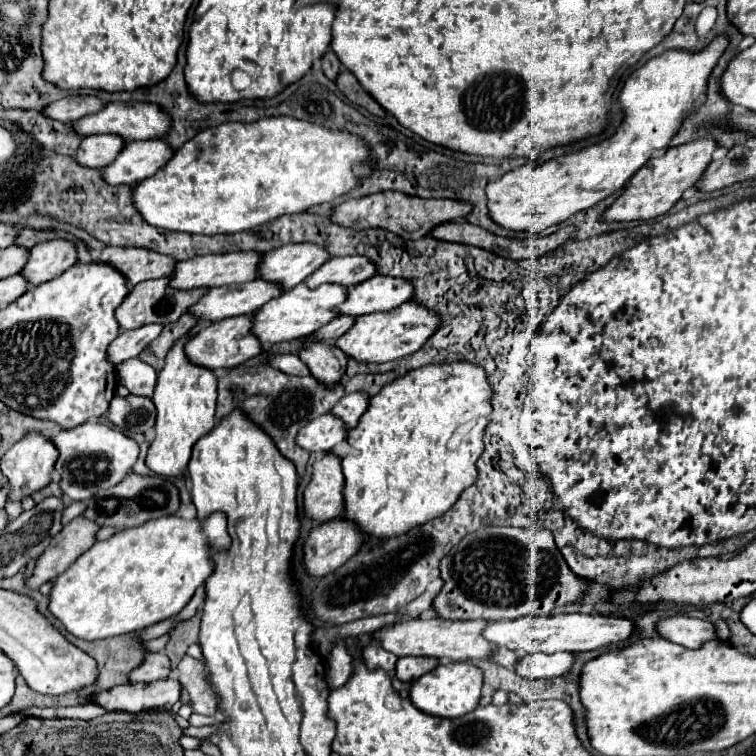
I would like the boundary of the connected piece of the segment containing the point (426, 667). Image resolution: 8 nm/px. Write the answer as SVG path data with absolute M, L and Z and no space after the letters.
M405 656L405 658L397 660L395 676L401 682L411 682L411 680L417 680L423 674L435 670L437 666L439 666L437 658L413 658L413 656Z

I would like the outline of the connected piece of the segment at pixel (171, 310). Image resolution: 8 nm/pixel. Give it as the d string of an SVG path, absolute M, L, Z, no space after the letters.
M165 278L161 280L147 280L137 284L135 288L129 290L129 294L125 296L125 300L121 302L121 306L115 310L115 318L119 322L119 330L133 330L133 328L141 328L143 324L171 324L175 322L179 316L185 314L185 310L197 302L197 298L201 298L203 290L173 290L171 286L165 286Z

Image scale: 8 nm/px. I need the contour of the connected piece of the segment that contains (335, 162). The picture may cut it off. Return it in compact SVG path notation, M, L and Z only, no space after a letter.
M289 116L263 118L253 124L227 122L207 128L185 142L155 176L135 184L133 206L141 218L155 228L189 234L235 234L261 226L283 214L305 212L323 202L341 198L359 182L353 174L353 166L367 166L367 158L369 148L365 148L361 138Z

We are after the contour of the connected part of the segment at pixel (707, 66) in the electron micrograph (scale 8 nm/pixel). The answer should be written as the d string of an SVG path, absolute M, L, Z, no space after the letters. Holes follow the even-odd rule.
M717 36L699 54L667 50L665 54L651 58L627 78L619 94L619 102L625 108L625 120L615 136L587 146L581 152L571 152L559 160L545 162L533 170L517 168L489 182L485 188L489 218L507 230L539 234L625 188L629 178L651 158L651 154L671 142L687 112L693 112L705 102L707 78L727 44L725 36ZM509 194L515 194L511 196L515 200L509 200Z

